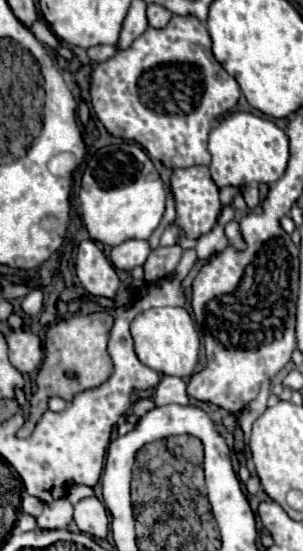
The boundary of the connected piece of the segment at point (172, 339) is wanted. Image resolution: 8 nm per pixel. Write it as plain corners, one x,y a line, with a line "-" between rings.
156,307
146,309
134,317
130,325
130,333
134,339
134,351
146,367
174,377
190,377
198,365
198,349
200,339
194,329
194,321
184,307

